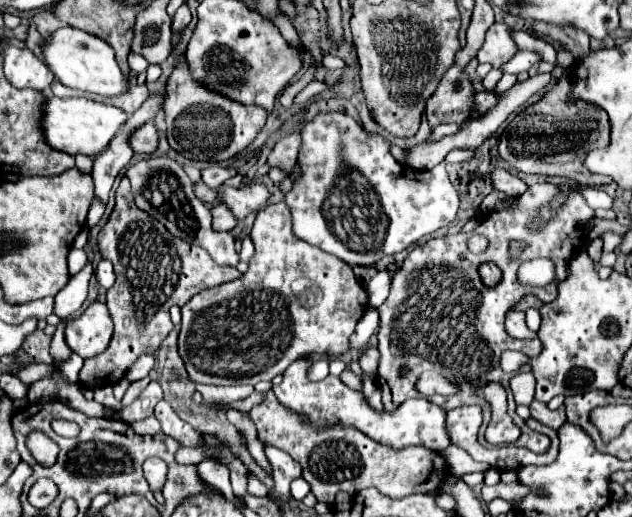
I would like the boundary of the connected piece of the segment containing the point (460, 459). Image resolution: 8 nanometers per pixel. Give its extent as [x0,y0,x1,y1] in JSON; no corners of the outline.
[440,445,488,477]

